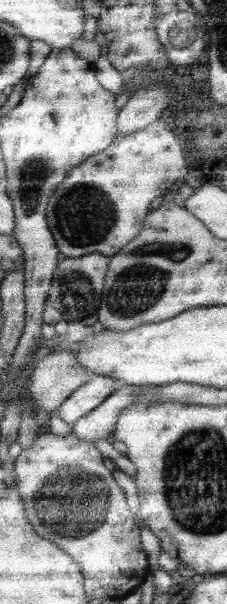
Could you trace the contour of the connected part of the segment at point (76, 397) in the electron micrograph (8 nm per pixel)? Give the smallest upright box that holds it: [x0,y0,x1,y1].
[52,377,122,425]

